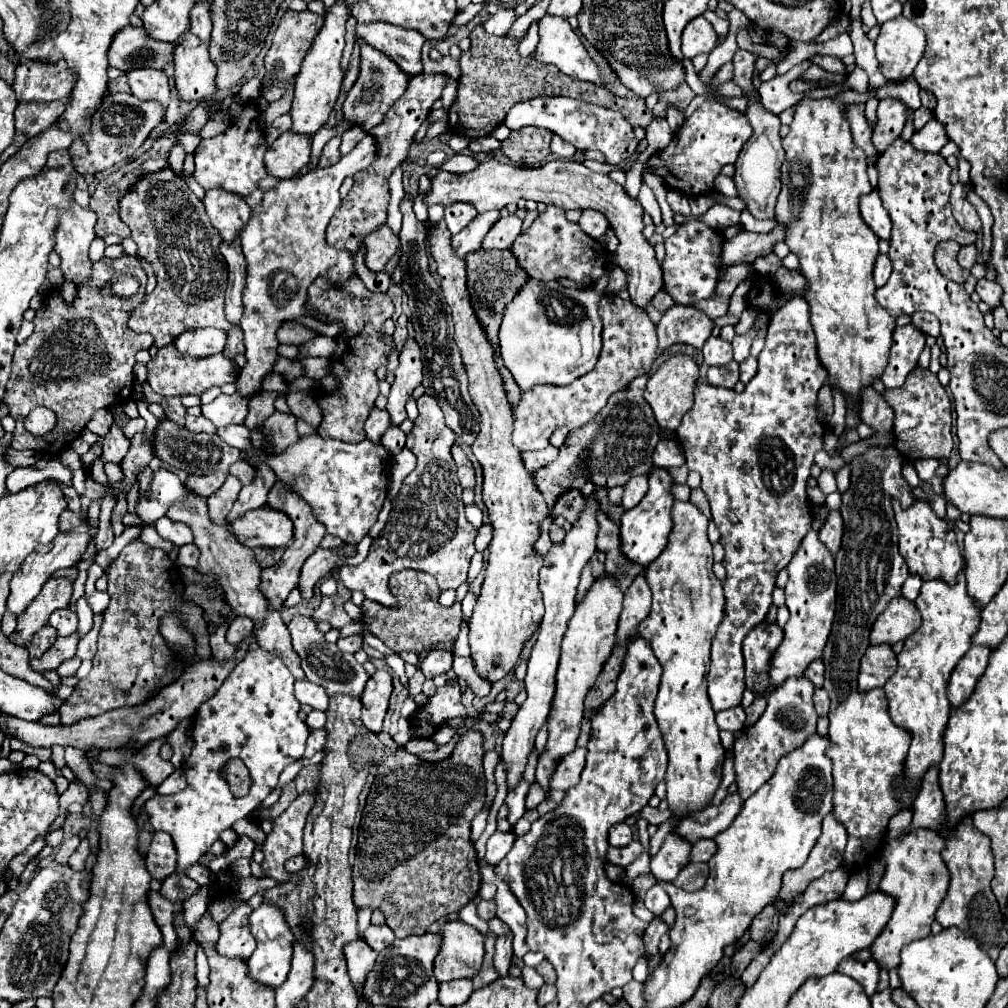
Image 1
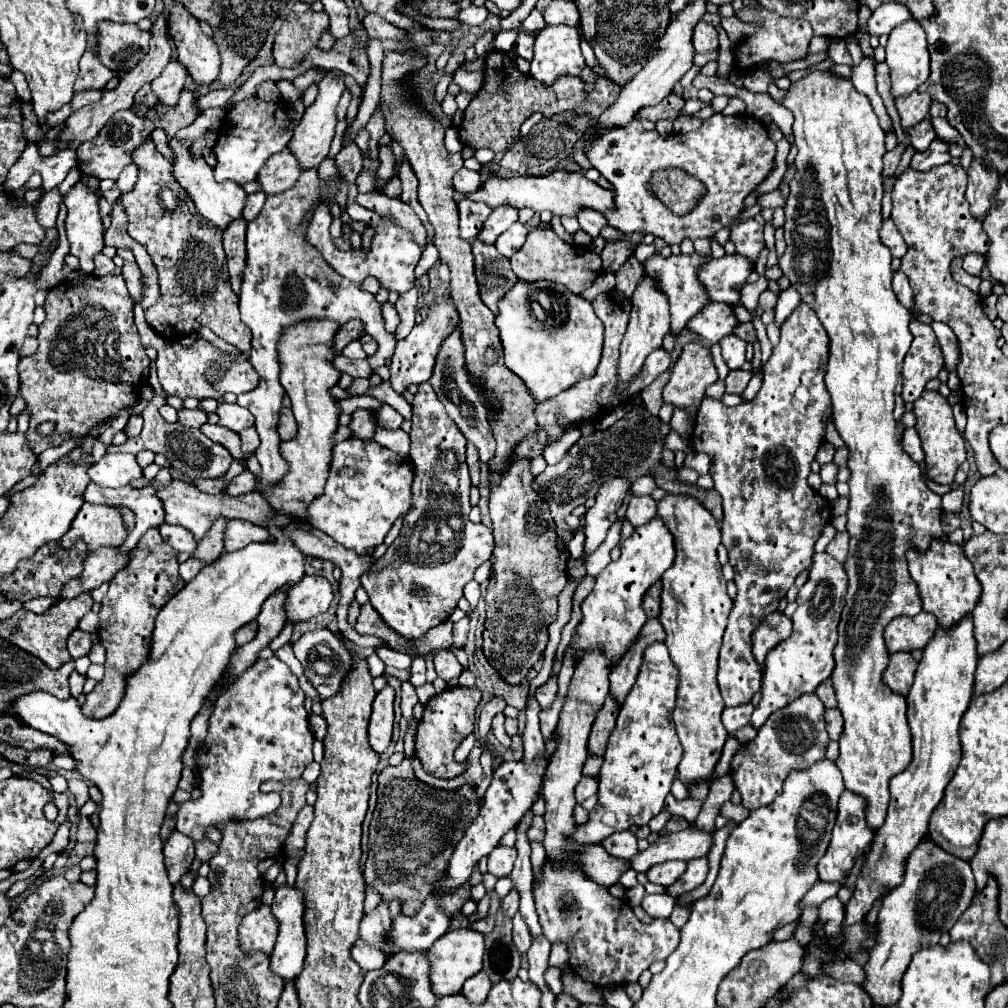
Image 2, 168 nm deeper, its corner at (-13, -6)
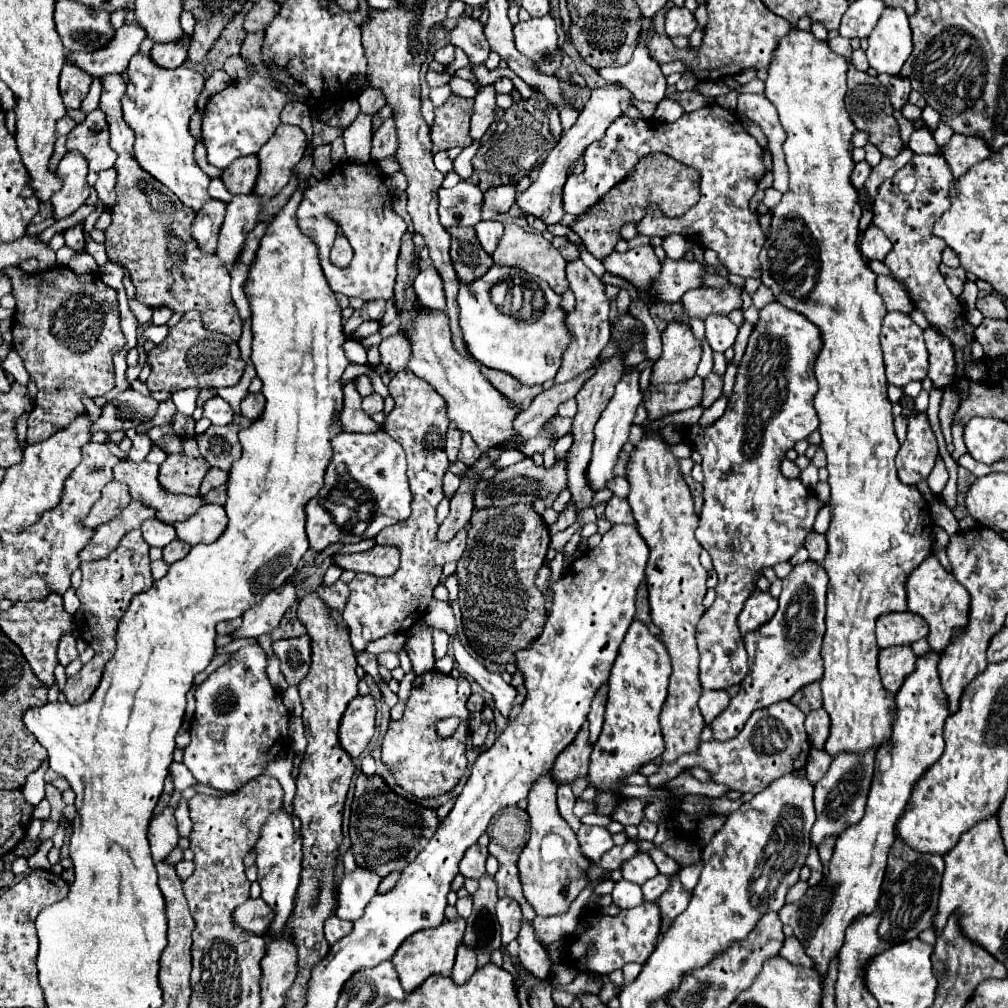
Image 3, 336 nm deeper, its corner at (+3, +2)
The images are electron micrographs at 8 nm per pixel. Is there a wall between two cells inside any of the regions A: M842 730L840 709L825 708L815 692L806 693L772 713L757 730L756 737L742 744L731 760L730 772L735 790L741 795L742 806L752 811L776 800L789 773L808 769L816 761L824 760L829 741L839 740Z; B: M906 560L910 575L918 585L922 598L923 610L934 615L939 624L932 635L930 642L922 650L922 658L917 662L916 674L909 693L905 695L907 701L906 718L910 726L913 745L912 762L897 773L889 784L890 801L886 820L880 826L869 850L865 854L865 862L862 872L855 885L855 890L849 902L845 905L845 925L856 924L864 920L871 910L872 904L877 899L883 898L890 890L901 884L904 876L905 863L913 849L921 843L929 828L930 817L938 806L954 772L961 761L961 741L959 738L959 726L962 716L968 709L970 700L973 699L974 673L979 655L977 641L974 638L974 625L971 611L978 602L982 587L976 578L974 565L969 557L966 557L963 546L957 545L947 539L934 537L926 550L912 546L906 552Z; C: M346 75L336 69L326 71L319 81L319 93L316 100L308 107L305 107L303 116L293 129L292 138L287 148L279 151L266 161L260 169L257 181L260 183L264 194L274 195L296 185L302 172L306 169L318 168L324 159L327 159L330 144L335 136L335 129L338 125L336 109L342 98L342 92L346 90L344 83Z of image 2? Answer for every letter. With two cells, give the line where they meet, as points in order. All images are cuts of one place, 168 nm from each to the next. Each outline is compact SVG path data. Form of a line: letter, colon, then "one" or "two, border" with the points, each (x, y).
A: two, border (825, 708), (825, 728), (831, 739)
B: two, border (970, 614), (966, 613), (949, 627), (939, 624)
C: two, border (288, 148), (299, 164), (305, 169)

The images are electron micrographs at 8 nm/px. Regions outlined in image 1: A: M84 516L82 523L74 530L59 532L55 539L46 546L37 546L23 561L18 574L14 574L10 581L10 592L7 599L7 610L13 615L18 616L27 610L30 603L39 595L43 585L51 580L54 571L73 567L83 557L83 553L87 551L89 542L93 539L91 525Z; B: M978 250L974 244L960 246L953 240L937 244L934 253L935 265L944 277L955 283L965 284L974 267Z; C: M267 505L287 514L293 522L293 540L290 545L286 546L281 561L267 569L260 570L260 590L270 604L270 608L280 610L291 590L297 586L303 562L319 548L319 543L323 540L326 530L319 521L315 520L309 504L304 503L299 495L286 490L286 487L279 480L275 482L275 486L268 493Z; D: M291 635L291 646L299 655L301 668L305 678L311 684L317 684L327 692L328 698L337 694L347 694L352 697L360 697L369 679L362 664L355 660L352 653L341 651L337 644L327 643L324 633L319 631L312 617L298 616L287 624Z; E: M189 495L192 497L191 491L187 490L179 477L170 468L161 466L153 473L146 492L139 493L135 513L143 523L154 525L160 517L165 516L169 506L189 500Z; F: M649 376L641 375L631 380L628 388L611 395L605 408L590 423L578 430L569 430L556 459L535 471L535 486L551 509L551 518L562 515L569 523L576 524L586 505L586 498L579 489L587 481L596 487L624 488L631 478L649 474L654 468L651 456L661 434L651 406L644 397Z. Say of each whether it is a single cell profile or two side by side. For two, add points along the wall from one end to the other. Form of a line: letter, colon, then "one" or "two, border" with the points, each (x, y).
A: one
B: two, border (960, 246), (956, 260), (961, 266), (969, 270)
C: one
D: one
E: one
F: two, border (578, 490), (575, 488), (565, 491), (558, 497), (551, 509)

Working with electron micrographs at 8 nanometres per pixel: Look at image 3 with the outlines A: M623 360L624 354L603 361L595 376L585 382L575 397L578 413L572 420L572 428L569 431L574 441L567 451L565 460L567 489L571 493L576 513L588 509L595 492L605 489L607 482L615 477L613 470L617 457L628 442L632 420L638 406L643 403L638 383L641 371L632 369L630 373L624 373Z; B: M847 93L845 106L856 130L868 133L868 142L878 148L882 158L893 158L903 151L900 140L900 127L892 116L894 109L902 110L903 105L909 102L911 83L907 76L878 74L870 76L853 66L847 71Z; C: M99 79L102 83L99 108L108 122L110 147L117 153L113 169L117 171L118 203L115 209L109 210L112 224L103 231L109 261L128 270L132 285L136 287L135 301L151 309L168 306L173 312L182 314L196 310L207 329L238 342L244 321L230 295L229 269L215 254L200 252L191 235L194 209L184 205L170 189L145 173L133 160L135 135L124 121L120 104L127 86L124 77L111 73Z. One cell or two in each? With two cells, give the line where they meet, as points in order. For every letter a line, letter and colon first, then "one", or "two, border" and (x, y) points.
A: two, border (623, 372), (615, 383), (612, 396), (593, 426), (594, 438), (586, 478), (594, 492)
B: two, border (877, 76), (876, 78), (887, 90), (893, 109)
C: one

